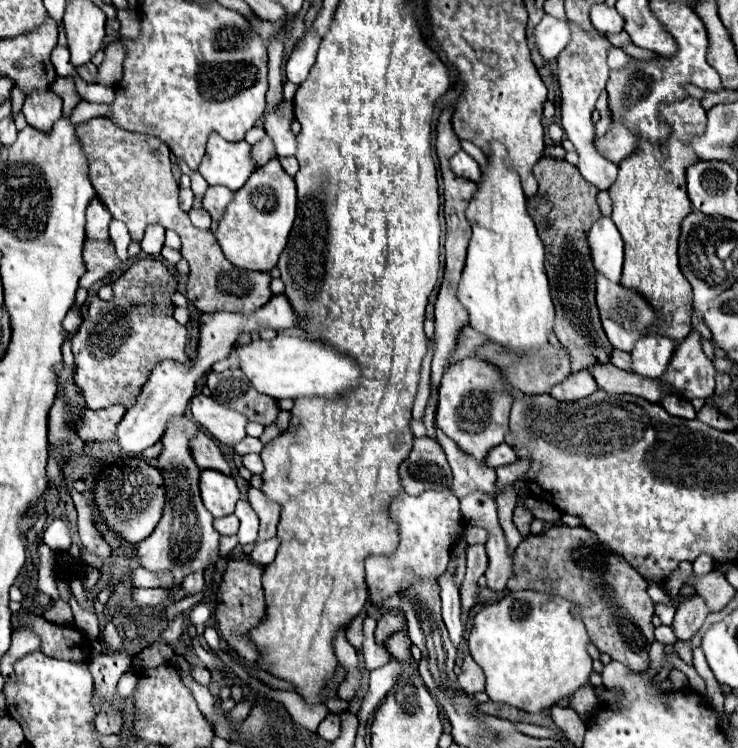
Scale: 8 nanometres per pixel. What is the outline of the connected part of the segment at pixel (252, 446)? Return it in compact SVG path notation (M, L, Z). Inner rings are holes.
M246 436L244 440L240 440L236 446L232 446L240 456L244 456L244 454L250 454L250 452L256 452L256 454L260 454L262 452L262 448L264 448L264 444L258 440L258 438L252 438L252 436Z

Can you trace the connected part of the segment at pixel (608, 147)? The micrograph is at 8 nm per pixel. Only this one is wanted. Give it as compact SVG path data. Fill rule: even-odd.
M612 122L610 124L610 130L596 138L596 150L612 160L612 162L620 162L624 160L628 154L634 152L634 146L636 146L636 136L632 132L628 132L628 128L624 128L624 124L618 124L618 122Z

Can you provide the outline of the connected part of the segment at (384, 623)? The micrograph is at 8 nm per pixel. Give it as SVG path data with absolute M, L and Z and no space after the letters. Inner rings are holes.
M390 612L390 614L384 614L382 618L380 618L380 622L378 622L378 628L375 630L375 641L378 646L383 646L384 640L388 638L388 636L392 636L396 630L400 630L400 628L404 628L404 616L400 616L400 614L396 614L394 616L394 612Z

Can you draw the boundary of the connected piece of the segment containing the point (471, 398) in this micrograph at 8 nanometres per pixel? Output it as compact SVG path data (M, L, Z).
M464 358L460 364L452 364L452 368L446 368L440 384L440 402L438 402L438 412L436 412L436 424L438 428L452 438L460 450L464 450L468 456L472 456L478 464L486 464L488 452L504 442L504 434L508 432L508 416L510 416L510 406L512 406L512 396L504 392L506 384L500 380L500 372L492 370L492 364L484 360L472 360Z

